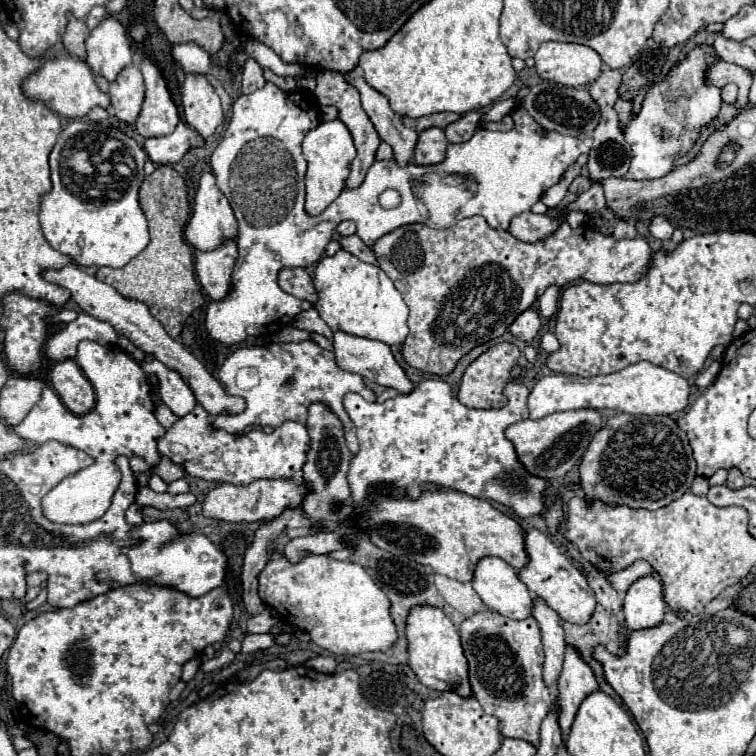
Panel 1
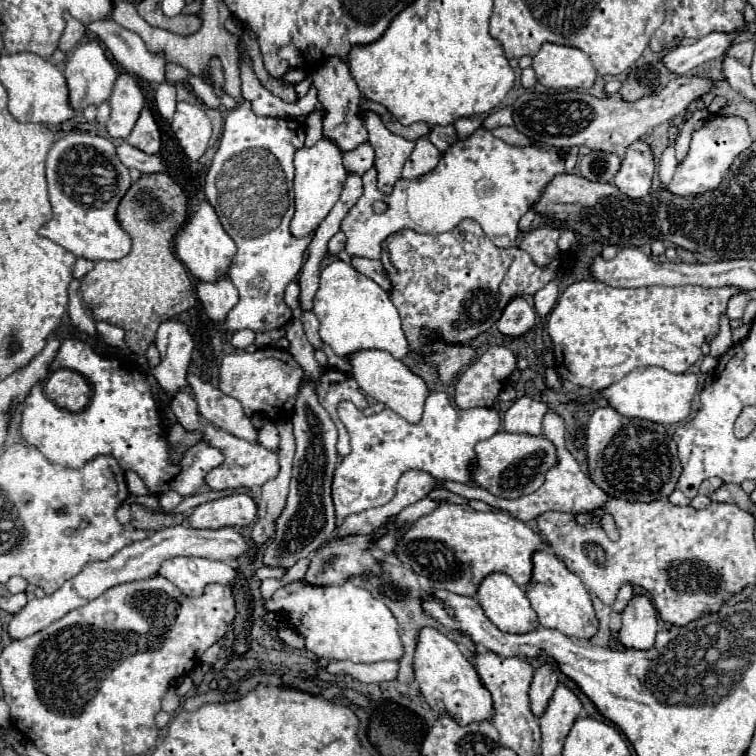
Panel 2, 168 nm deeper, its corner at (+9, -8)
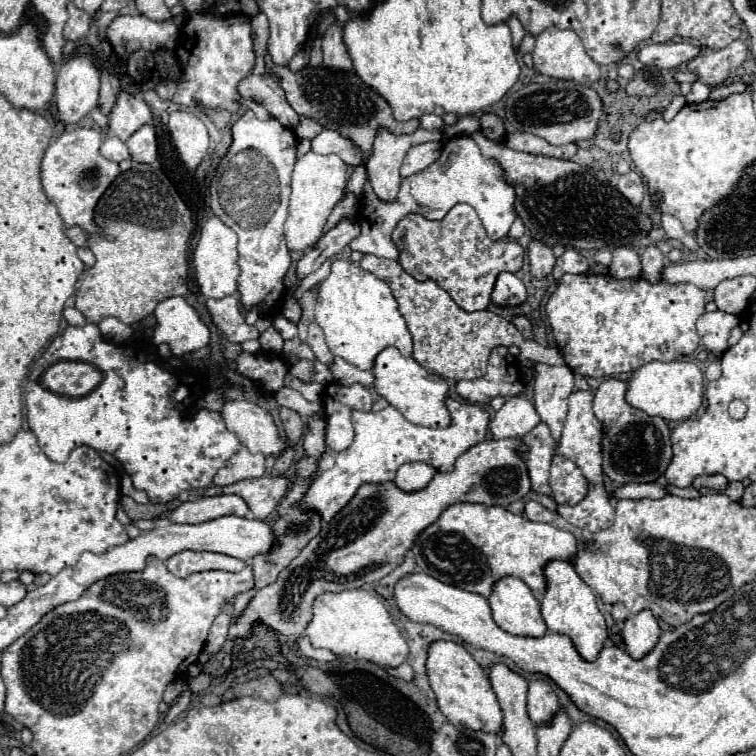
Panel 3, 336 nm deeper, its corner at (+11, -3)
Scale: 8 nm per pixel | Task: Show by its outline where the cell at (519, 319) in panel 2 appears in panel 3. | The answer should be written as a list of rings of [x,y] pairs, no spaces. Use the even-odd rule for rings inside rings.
[[[501,272],[497,276],[497,282],[495,282],[495,288],[493,288],[491,298],[499,306],[517,306],[517,304],[525,302],[527,292],[525,292],[523,282],[515,274]]]

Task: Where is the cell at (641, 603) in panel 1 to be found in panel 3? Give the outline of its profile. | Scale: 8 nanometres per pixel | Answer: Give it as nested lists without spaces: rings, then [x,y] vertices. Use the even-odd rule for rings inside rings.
[[[643,610],[637,616],[625,620],[621,634],[633,660],[641,660],[641,656],[649,654],[655,648],[661,636],[661,628],[657,624],[657,618],[649,610]]]

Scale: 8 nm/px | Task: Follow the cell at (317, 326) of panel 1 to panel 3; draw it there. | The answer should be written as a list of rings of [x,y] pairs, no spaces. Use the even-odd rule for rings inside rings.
[[[335,358],[333,366],[329,366],[333,378],[343,384],[343,386],[349,386],[349,384],[361,384],[361,386],[373,386],[375,382],[375,376],[371,372],[365,372],[365,370],[359,370],[351,364],[347,364],[343,358]]]

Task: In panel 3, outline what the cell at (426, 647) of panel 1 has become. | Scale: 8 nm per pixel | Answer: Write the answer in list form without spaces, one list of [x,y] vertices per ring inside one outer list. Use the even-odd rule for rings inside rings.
[[[445,640],[433,642],[427,658],[427,674],[431,688],[437,696],[439,710],[453,726],[465,730],[493,732],[497,736],[503,734],[503,716],[497,696],[491,688],[491,682],[485,678],[483,668],[471,658],[471,654],[461,644],[445,642]]]

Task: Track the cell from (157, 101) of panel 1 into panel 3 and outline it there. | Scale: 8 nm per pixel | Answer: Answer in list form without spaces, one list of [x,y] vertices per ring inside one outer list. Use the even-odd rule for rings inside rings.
[[[145,124],[143,128],[139,128],[129,140],[127,140],[127,148],[131,154],[133,162],[143,162],[143,164],[151,164],[157,158],[157,136],[151,124]]]

